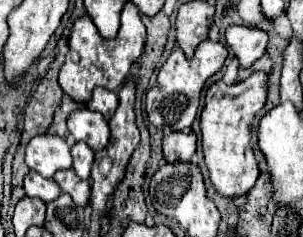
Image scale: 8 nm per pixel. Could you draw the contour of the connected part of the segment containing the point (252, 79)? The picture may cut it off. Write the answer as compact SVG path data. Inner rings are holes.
M258 71L234 85L216 81L206 91L206 105L200 115L202 149L204 149L204 161L210 173L210 181L222 197L238 199L246 195L256 183L258 165L254 161L252 147L250 147L250 125L254 115L266 103L266 81L268 81L268 75Z

